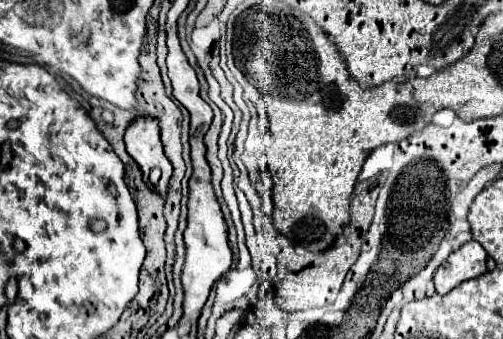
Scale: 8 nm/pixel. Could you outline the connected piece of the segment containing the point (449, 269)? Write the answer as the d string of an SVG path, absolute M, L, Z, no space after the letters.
M471 240L449 254L449 258L435 272L435 290L439 294L447 294L457 288L461 282L477 278L487 272L487 254L485 248Z

